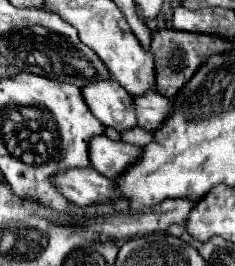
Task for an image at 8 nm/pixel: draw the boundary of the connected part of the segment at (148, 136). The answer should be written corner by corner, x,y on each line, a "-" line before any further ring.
135,126
131,130
123,130
121,140
129,142
129,144
135,144
135,146
145,146
145,144
149,144
153,140
153,134
143,130
143,128
139,128
139,126

